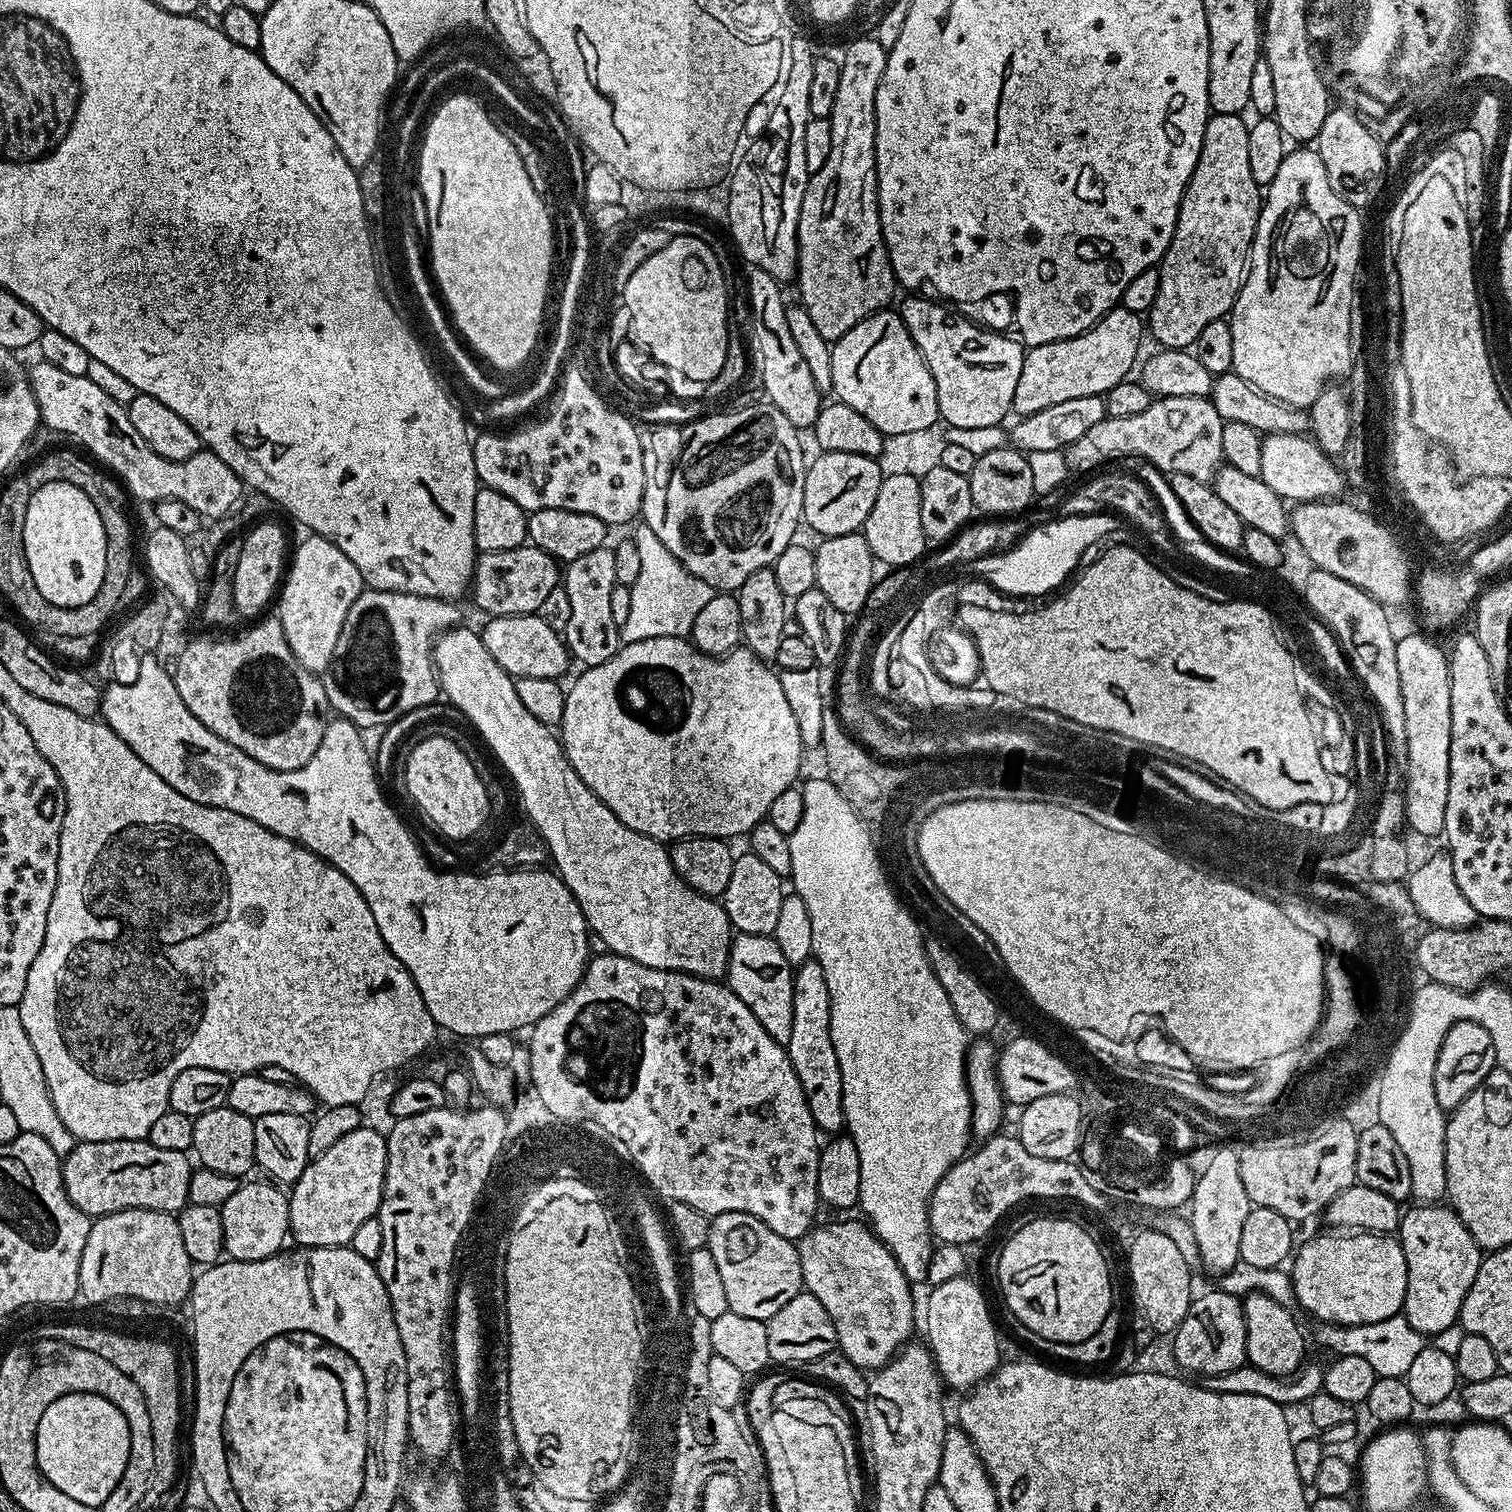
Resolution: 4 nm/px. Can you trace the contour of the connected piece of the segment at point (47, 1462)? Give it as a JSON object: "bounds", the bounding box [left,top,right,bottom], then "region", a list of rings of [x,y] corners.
{"bounds":[37,1390,130,1510],"region":[[[81,1390],[68,1393],[56,1402],[51,1402],[38,1423],[37,1464],[41,1474],[62,1493],[75,1501],[85,1503],[95,1510],[110,1497],[111,1491],[118,1486],[130,1455],[130,1429],[126,1418],[114,1403],[98,1394]]]}

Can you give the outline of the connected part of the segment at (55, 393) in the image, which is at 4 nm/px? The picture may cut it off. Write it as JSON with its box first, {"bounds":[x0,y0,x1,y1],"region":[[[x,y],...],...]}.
{"bounds":[30,362,242,518],"region":[[[36,362],[30,368],[30,379],[43,427],[53,428],[64,436],[73,436],[78,443],[85,444],[101,465],[104,463],[110,471],[120,475],[121,482],[138,499],[186,502],[186,506],[201,518],[224,516],[240,503],[242,481],[230,466],[226,466],[226,462],[222,462],[222,458],[207,450],[195,452],[185,460],[171,460],[162,458],[162,454],[154,454],[154,450],[150,450],[138,435],[138,430],[134,430],[127,407],[110,398],[87,376],[65,374],[58,370],[58,366]]]}

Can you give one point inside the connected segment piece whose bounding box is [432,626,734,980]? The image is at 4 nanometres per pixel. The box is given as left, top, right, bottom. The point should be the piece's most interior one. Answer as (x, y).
(630, 893)

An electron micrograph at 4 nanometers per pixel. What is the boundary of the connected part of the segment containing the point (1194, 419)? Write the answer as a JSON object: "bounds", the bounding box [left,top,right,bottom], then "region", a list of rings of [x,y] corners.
{"bounds":[1067,396,1225,484],"region":[[[1161,396],[1153,399],[1142,414],[1133,414],[1130,418],[1108,416],[1098,422],[1098,426],[1086,430],[1078,442],[1067,448],[1067,465],[1073,473],[1088,472],[1119,456],[1141,456],[1141,461],[1153,464],[1165,474],[1190,474],[1190,478],[1198,478],[1198,482],[1207,484],[1215,481],[1216,473],[1225,463],[1222,448],[1224,422],[1209,397]]]}

